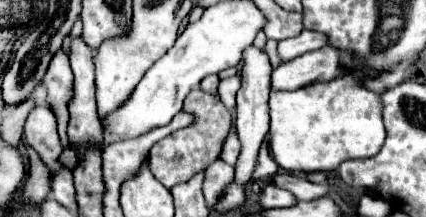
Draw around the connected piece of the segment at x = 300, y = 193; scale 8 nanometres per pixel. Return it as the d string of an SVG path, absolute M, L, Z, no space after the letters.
M278 173L272 177L272 185L278 185L278 187L284 187L286 191L294 193L296 199L300 201L312 201L312 199L318 199L322 195L328 195L330 191L336 191L336 193L342 193L334 187L328 187L328 185L316 185L316 183L310 183L308 179L304 177L298 177L298 175L292 175L292 173Z

